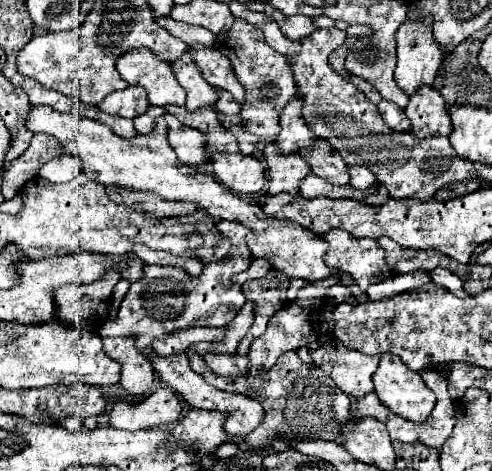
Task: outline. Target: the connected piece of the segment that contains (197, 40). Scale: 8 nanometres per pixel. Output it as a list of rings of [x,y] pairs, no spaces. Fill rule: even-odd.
[[[153,16],[157,24],[161,24],[165,30],[169,30],[175,38],[181,38],[187,46],[191,44],[203,44],[203,46],[213,46],[215,34],[199,28],[199,26],[189,26],[189,24],[177,24],[171,16]]]

